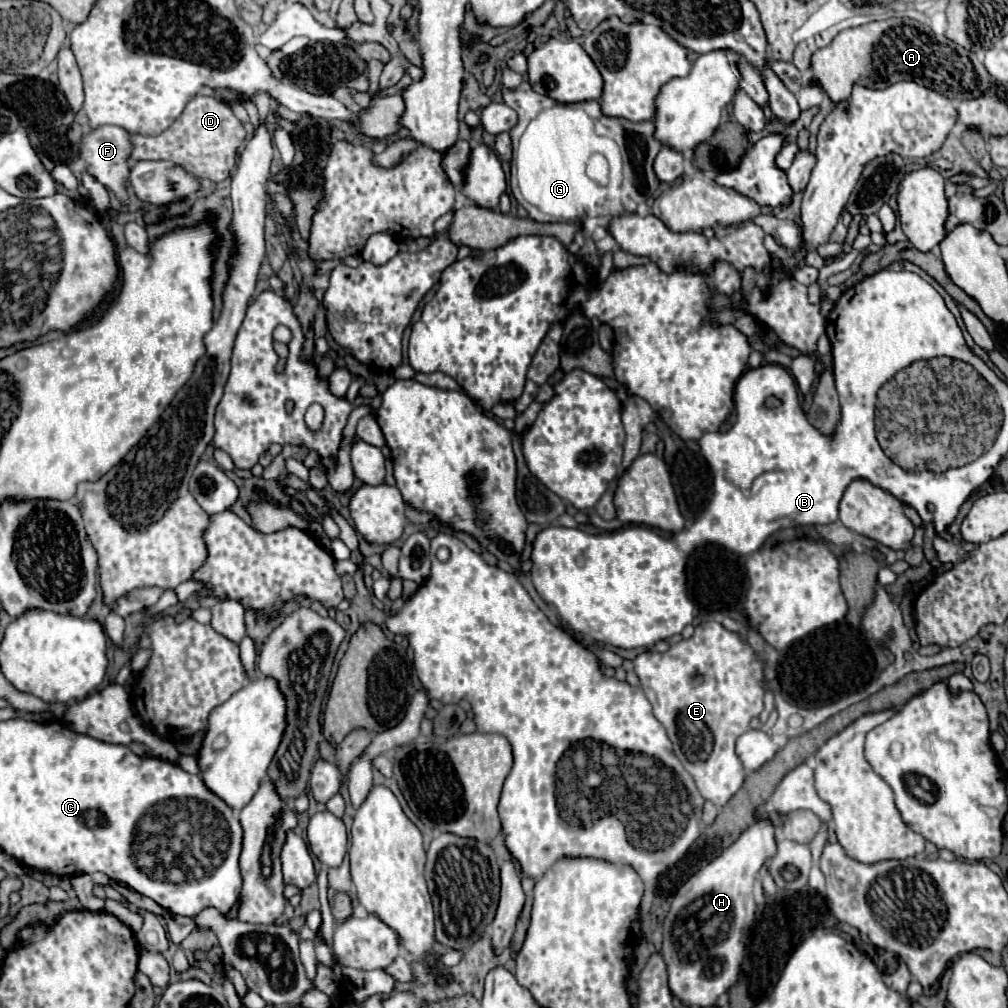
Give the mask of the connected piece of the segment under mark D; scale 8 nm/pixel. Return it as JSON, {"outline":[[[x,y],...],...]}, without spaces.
{"outline":[[[196,95],[186,105],[184,113],[160,135],[144,137],[144,135],[130,135],[132,141],[132,161],[150,159],[150,161],[172,161],[186,169],[188,173],[210,179],[210,181],[224,181],[232,175],[236,167],[236,153],[238,147],[244,145],[244,127],[232,113],[230,105],[216,97],[202,97]]]}

